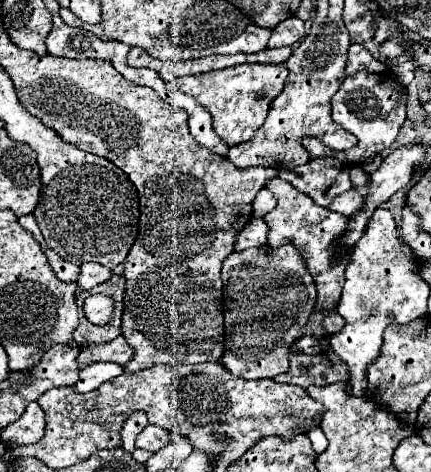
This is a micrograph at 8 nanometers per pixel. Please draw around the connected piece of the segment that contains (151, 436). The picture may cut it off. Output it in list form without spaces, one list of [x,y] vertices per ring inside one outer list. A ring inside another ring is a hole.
[[[147,424],[147,426],[141,430],[141,434],[137,436],[135,446],[157,452],[159,448],[165,446],[167,440],[169,440],[169,432],[167,432],[167,430],[163,430],[161,426],[151,426],[151,424]]]

